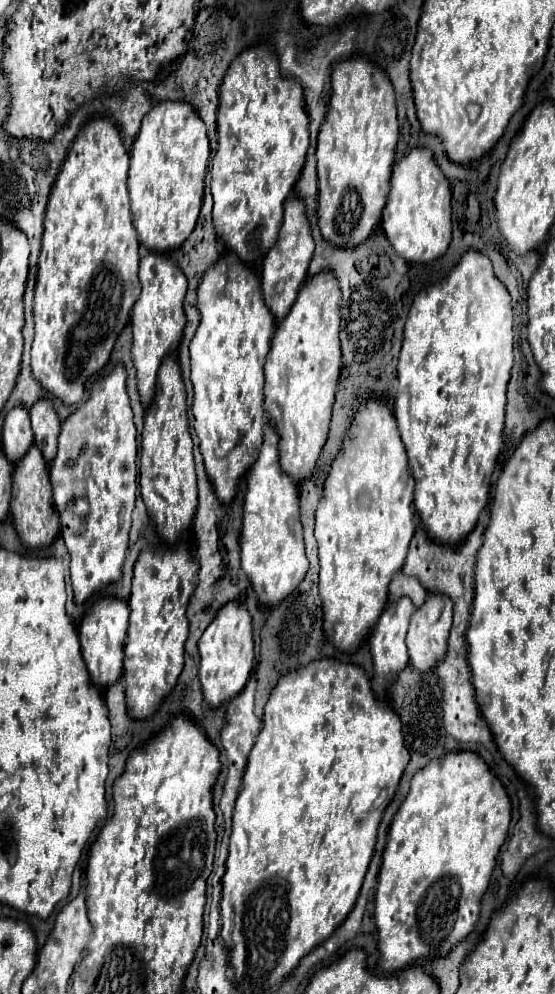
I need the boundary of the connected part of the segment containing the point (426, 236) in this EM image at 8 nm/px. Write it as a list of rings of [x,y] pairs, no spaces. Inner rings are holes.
[[[414,149],[392,171],[392,189],[382,213],[382,229],[394,251],[408,263],[428,263],[442,257],[452,241],[452,191],[430,149]]]

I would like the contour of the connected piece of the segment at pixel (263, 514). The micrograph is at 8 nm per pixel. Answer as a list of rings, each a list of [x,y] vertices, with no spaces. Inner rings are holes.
[[[270,427],[264,433],[264,445],[256,463],[250,467],[246,477],[246,497],[244,497],[244,525],[242,525],[242,571],[248,575],[252,589],[262,605],[278,607],[306,577],[308,573],[308,557],[302,539],[302,525],[300,525],[300,501],[298,501],[298,487],[290,477],[286,477],[278,465],[278,435]]]

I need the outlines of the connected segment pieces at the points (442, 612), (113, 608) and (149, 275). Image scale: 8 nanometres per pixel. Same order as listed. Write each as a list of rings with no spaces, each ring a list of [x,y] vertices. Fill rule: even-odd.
[[[428,595],[426,603],[416,609],[408,631],[410,665],[416,671],[432,671],[444,659],[452,627],[452,601],[444,595]]]
[[[106,597],[98,601],[82,619],[80,623],[80,643],[82,655],[90,673],[92,685],[98,689],[106,689],[108,685],[116,683],[122,675],[122,659],[124,659],[124,641],[128,629],[128,603],[118,597]]]
[[[148,253],[140,259],[140,283],[142,293],[132,309],[132,361],[136,367],[136,385],[142,399],[142,407],[148,409],[154,399],[154,383],[160,363],[168,355],[176,355],[186,325],[184,297],[186,297],[186,275],[178,265],[158,253]]]

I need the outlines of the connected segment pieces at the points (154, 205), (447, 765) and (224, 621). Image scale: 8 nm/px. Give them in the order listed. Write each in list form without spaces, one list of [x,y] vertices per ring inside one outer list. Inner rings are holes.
[[[164,101],[144,119],[132,145],[128,191],[134,227],[146,249],[174,251],[194,231],[204,193],[204,175],[210,159],[206,125],[192,105],[184,101]]]
[[[456,751],[448,753],[440,761],[434,759],[412,777],[410,793],[390,825],[378,873],[374,911],[380,953],[378,967],[384,971],[396,971],[418,957],[444,957],[456,943],[472,933],[480,917],[480,901],[490,885],[496,855],[506,839],[510,819],[510,799],[502,783],[472,751]]]
[[[226,603],[214,617],[214,621],[206,627],[198,641],[200,649],[200,669],[198,677],[202,683],[204,701],[208,707],[218,707],[224,701],[236,697],[254,667],[254,641],[252,641],[252,619],[248,609],[242,603]]]

